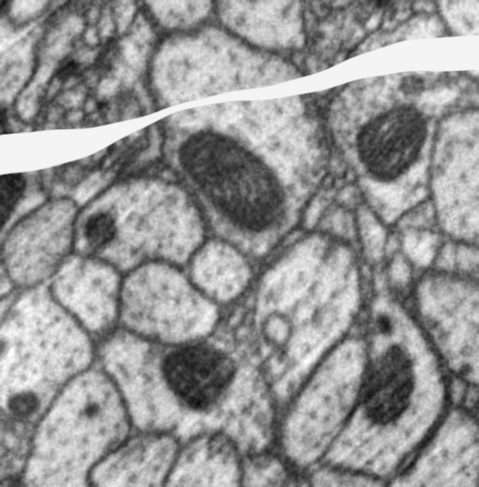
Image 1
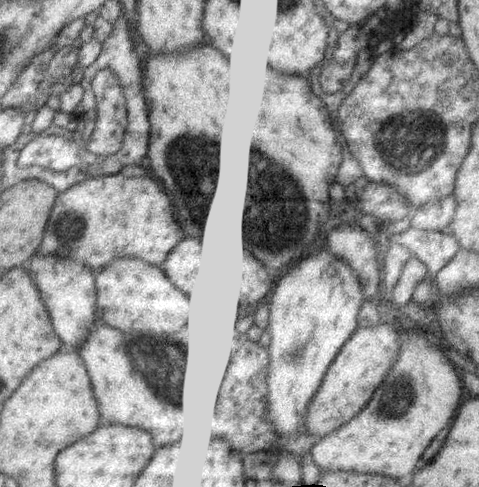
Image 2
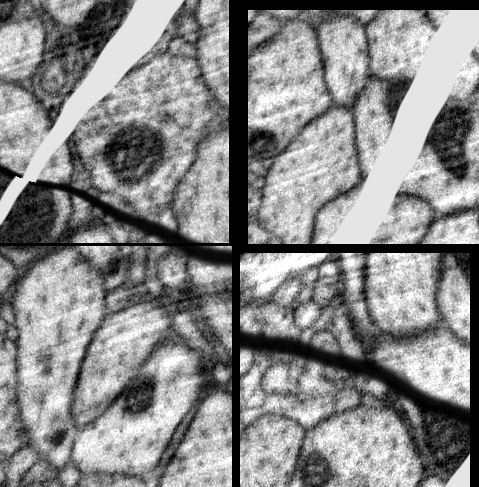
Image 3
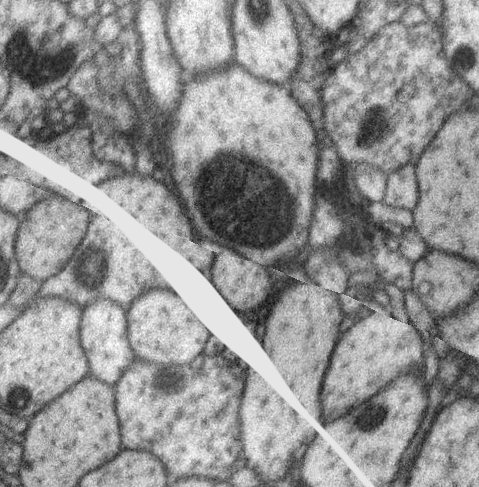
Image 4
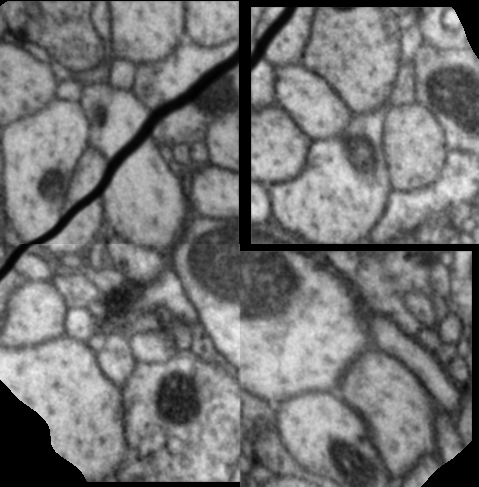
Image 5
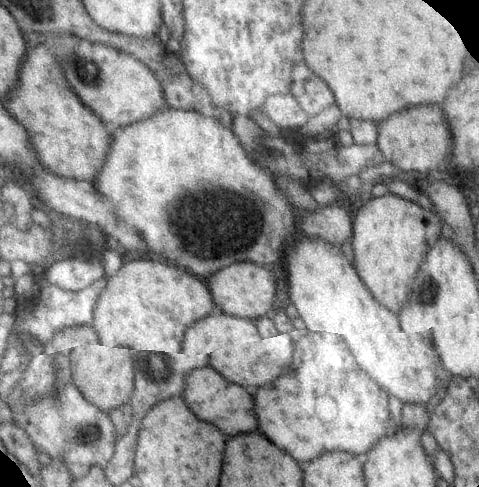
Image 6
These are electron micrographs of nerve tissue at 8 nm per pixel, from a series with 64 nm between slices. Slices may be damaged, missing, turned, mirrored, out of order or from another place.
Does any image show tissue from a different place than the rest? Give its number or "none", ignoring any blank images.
none

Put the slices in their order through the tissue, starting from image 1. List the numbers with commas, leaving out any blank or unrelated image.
1, 2, 3, 5, 4, 6

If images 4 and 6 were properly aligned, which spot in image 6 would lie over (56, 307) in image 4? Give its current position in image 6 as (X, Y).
(156, 411)

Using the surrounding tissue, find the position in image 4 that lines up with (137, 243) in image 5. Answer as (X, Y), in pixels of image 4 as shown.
(317, 277)

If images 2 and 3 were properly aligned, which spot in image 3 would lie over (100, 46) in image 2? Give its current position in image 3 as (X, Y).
(317, 310)

